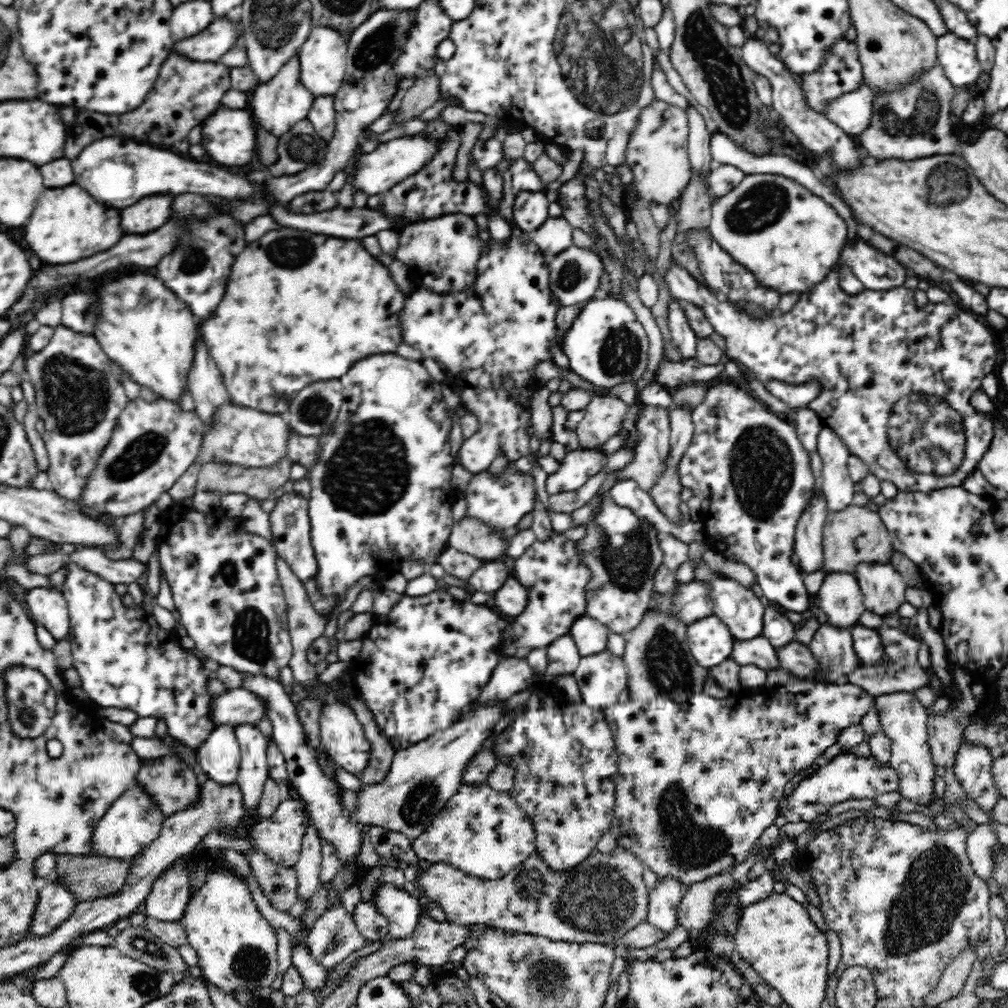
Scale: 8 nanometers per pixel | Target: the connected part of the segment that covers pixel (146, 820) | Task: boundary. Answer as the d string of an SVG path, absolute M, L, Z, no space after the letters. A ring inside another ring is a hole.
M132 786L110 805L92 829L91 850L98 858L131 859L158 836L165 818L142 789Z

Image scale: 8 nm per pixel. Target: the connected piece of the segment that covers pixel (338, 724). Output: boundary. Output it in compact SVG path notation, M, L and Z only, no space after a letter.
M327 705L322 707L318 729L328 754L348 773L359 777L368 766L372 745L356 715L346 706Z

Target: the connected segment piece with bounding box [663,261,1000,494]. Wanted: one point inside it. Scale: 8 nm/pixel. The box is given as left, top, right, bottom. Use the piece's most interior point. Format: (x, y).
(896, 379)

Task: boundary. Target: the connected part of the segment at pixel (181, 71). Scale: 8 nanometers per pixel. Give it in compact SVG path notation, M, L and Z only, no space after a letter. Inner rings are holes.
M172 50L162 64L160 78L156 80L154 88L134 112L104 118L104 114L100 112L76 110L76 107L62 108L64 122L72 126L72 136L68 136L66 144L66 158L76 158L94 140L106 136L124 136L134 142L164 146L182 142L188 132L220 104L218 100L222 100L224 93L232 89L230 70L228 65L220 61L194 60L180 51ZM76 128L80 128L80 132L76 132Z

